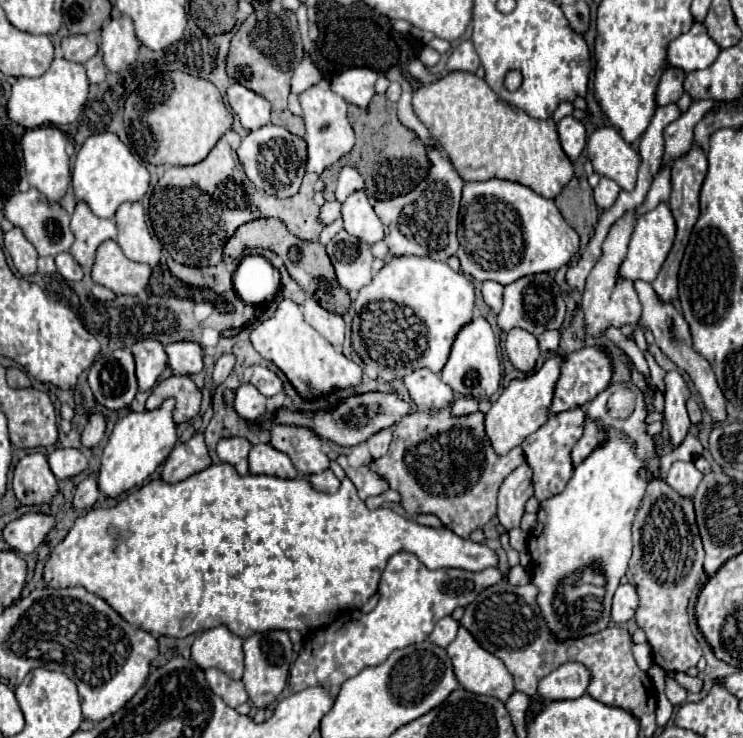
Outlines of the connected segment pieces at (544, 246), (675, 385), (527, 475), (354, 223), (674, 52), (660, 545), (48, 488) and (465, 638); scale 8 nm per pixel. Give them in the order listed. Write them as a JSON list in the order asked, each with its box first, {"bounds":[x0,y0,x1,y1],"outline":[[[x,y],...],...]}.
[{"bounds":[458,178,578,284],"outline":[[[490,178],[484,182],[466,182],[462,190],[460,204],[460,228],[458,228],[458,258],[462,264],[462,272],[470,274],[474,280],[496,280],[500,284],[510,284],[522,276],[552,272],[570,262],[570,258],[578,252],[578,234],[566,224],[558,208],[552,200],[536,194],[524,184]]]},{"bounds":[664,370,690,446],"outline":[[[670,370],[666,374],[664,382],[666,382],[664,422],[670,432],[670,442],[678,446],[686,438],[688,428],[690,428],[690,418],[688,418],[688,410],[686,410],[686,402],[690,398],[690,388],[688,388],[684,374],[678,370]]]},{"bounds":[498,464,532,530],"outline":[[[528,464],[518,466],[500,486],[498,520],[506,530],[518,528],[524,516],[524,504],[532,496],[532,470]]]},{"bounds":[342,190,384,244],"outline":[[[364,190],[352,192],[342,202],[342,224],[348,234],[352,234],[368,244],[374,244],[374,242],[382,240],[382,236],[384,236],[382,224],[376,216],[368,196],[364,194]]]},{"bounds":[666,24,720,74],"outline":[[[694,24],[690,32],[678,36],[668,44],[666,64],[672,68],[680,68],[688,74],[692,70],[708,68],[716,60],[718,52],[720,48],[708,36],[704,24]]]},{"bounds":[630,478,704,672],"outline":[[[660,478],[650,480],[646,496],[634,518],[632,534],[634,554],[630,560],[630,572],[640,596],[636,622],[648,636],[654,664],[668,672],[686,672],[702,658],[702,648],[690,630],[686,612],[704,562],[704,548],[692,498],[680,496]]]},{"bounds":[12,452,58,506],"outline":[[[32,452],[16,464],[12,486],[20,504],[34,506],[52,500],[58,490],[58,480],[46,462],[46,456]]]},{"bounds":[446,626,514,702],"outline":[[[460,626],[456,640],[446,648],[448,656],[454,664],[454,674],[458,678],[458,682],[476,694],[486,694],[486,696],[494,696],[502,702],[508,700],[508,696],[514,692],[514,684],[512,684],[512,676],[508,676],[508,668],[504,668],[502,660],[496,660],[496,656],[492,656],[490,652],[486,652],[484,648],[480,648],[480,644],[476,644],[474,636]]]}]

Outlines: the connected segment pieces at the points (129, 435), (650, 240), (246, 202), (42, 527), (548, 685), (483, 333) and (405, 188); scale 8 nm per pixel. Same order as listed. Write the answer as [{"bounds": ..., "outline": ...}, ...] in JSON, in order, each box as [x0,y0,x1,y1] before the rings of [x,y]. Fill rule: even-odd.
[{"bounds":[98,400,178,496],"outline":[[[164,400],[156,410],[128,412],[112,430],[110,440],[102,454],[102,464],[98,472],[98,486],[106,496],[120,496],[122,492],[142,484],[172,452],[178,434],[176,422],[172,418],[176,400]]]},{"bounds":[618,204,676,282],"outline":[[[658,204],[654,210],[640,216],[636,226],[634,226],[630,244],[628,244],[628,254],[618,268],[620,278],[632,280],[632,282],[636,282],[636,280],[652,282],[652,280],[656,280],[656,276],[658,276],[658,272],[660,272],[660,268],[662,268],[670,248],[672,248],[674,236],[676,236],[676,224],[674,224],[674,218],[672,218],[668,204]]]},{"bounds":[150,130,322,266],"outline":[[[228,130],[210,154],[194,166],[170,166],[152,190],[150,196],[150,220],[158,240],[170,252],[170,256],[186,266],[214,266],[222,260],[222,248],[240,224],[256,218],[278,218],[300,240],[316,240],[322,232],[318,224],[318,206],[314,204],[316,174],[306,174],[302,186],[292,198],[268,196],[254,188],[244,174],[236,150],[240,136]]]},{"bounds":[4,512,56,554],"outline":[[[28,512],[4,528],[4,540],[14,550],[30,554],[42,544],[42,540],[54,526],[56,526],[56,516],[44,512]]]},{"bounds":[538,662,590,700],"outline":[[[568,662],[544,676],[538,684],[538,694],[544,700],[580,698],[590,682],[590,672],[580,662]]]},{"bounds":[440,316,500,398],"outline":[[[484,316],[472,318],[460,332],[456,334],[456,340],[452,344],[450,356],[446,366],[442,368],[440,378],[460,396],[472,396],[472,398],[490,398],[498,386],[500,386],[500,360],[498,360],[498,344],[496,336],[492,332],[492,326]]]},{"bounds":[322,94,430,200],"outline":[[[374,94],[372,104],[368,106],[368,112],[364,112],[364,108],[352,106],[352,128],[356,132],[356,146],[352,148],[348,156],[338,160],[334,166],[330,166],[322,174],[322,180],[326,180],[328,194],[334,186],[338,172],[344,166],[352,166],[360,172],[360,176],[366,182],[366,194],[374,200],[390,200],[390,198],[408,194],[424,180],[430,168],[426,158],[426,148],[410,128],[400,124],[396,114],[396,104],[388,102],[380,94]]]}]

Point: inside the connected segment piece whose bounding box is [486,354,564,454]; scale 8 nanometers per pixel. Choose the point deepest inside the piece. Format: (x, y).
(524, 405)

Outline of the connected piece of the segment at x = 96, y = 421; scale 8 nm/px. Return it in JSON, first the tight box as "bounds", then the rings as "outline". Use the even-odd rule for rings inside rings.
{"bounds":[82,414,106,448],"outline":[[[90,414],[88,416],[88,424],[82,430],[82,446],[86,448],[96,448],[100,444],[100,440],[106,434],[106,416],[104,414]]]}

